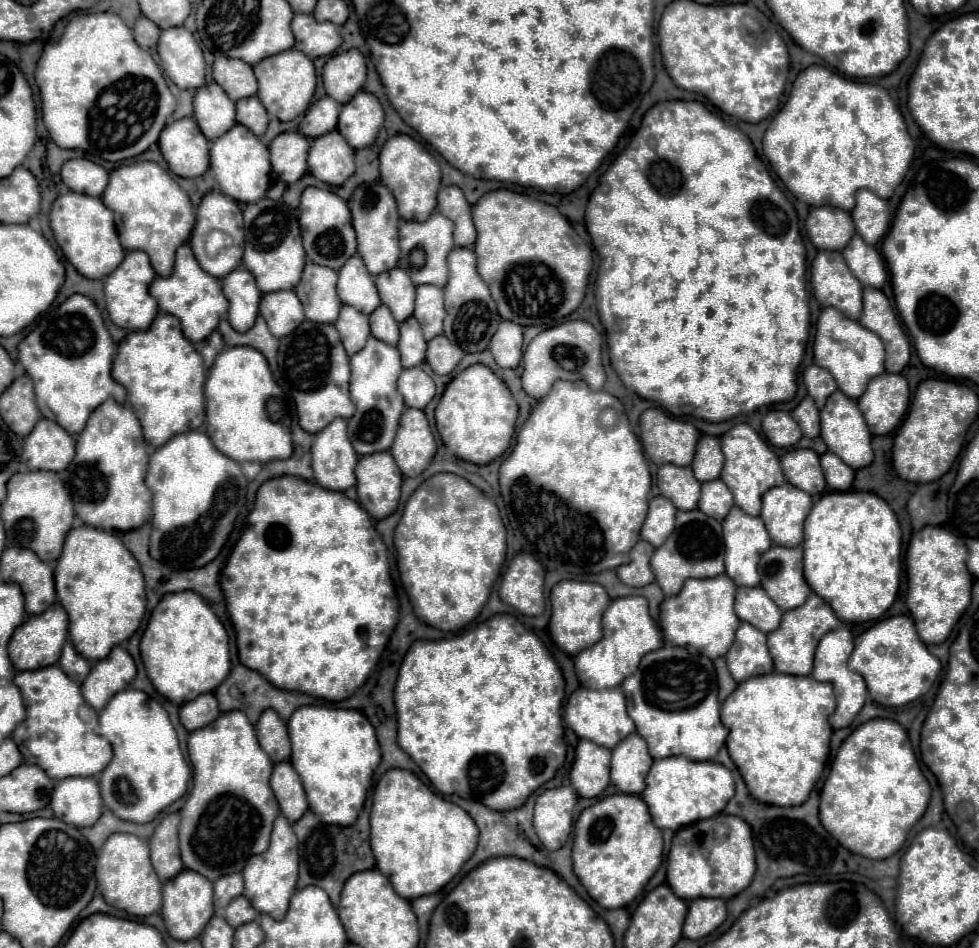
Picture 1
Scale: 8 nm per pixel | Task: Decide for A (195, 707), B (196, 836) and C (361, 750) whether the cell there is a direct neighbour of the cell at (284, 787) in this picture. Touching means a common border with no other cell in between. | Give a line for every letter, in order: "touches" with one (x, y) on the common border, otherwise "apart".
A: apart
B: touches (272, 791)
C: touches (301, 782)

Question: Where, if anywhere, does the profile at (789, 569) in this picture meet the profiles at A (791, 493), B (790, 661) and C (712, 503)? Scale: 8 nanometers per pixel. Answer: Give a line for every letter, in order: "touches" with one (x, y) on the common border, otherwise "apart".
A: touches (786, 546)
B: touches (800, 605)
C: apart

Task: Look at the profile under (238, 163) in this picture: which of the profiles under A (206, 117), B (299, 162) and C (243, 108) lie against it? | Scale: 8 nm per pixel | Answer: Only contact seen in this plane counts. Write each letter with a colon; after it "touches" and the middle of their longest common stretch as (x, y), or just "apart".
A: touches (224, 133)
B: touches (270, 162)
C: touches (248, 128)

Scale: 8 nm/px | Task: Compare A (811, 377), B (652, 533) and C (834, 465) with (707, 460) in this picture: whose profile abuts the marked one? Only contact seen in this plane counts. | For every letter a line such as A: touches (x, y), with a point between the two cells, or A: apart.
A: apart
B: apart
C: apart

